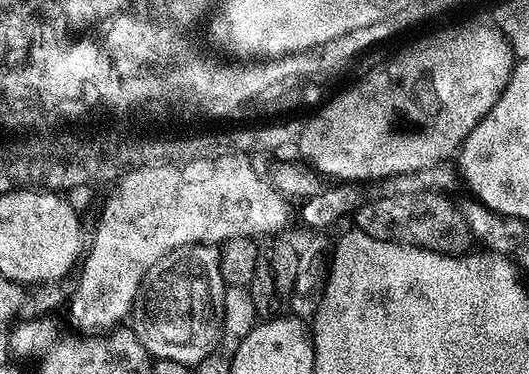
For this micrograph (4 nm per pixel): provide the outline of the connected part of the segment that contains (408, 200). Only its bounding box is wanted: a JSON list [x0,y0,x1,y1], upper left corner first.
[352,193,472,253]

